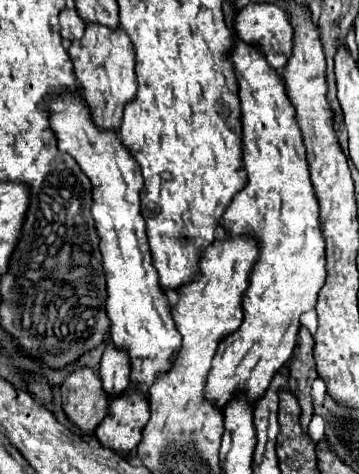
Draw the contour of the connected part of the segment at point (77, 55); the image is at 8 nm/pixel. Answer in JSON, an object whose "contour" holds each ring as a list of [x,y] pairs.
{"contour":[[[88,25],[80,41],[72,41],[68,55],[74,63],[76,77],[82,87],[82,97],[92,109],[92,121],[102,131],[118,131],[124,107],[136,97],[134,53],[128,35],[118,27],[110,31],[104,25]]]}

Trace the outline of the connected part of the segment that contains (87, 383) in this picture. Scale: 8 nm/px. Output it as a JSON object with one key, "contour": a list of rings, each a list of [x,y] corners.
{"contour":[[[88,367],[68,375],[60,387],[60,399],[62,411],[82,435],[92,435],[100,421],[108,415],[108,395],[100,387],[94,371]]]}

